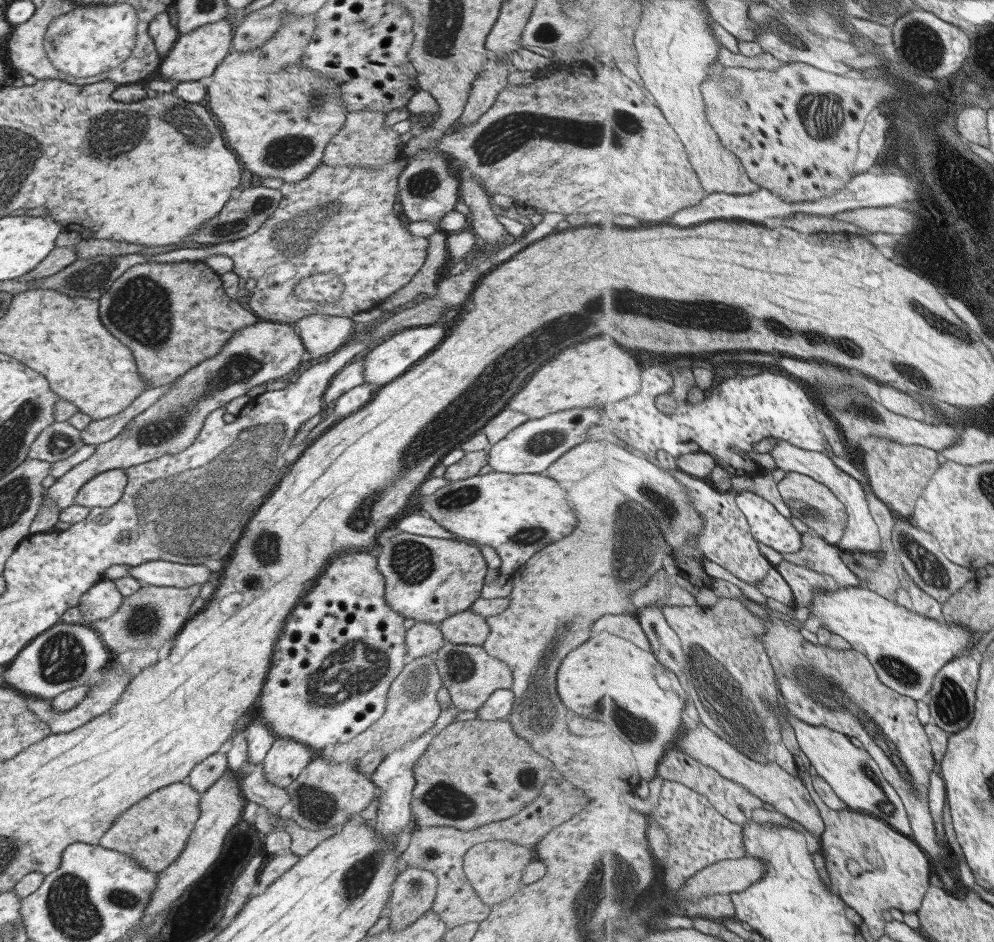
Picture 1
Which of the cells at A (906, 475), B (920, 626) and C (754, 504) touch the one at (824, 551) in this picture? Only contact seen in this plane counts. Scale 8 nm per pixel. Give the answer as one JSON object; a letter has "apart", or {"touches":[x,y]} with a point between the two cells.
{"A":"apart","B":{"touches":[849,586]},"C":{"touches":[798,550]}}

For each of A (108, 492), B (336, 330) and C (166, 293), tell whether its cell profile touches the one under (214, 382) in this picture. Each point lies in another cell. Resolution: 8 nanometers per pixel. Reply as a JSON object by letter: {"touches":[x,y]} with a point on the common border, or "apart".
{"A":{"touches":[90,477]},"B":{"touches":[302,342]},"C":{"touches":[216,351]}}

